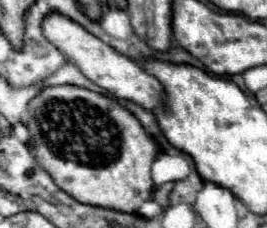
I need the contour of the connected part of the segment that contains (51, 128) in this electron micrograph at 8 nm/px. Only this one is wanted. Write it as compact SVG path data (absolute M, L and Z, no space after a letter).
M69 84L47 86L29 102L27 130L31 136L29 146L39 166L75 200L119 212L137 212L139 206L149 200L153 190L151 164L157 156L157 144L145 134L139 120L113 96L103 96Z

